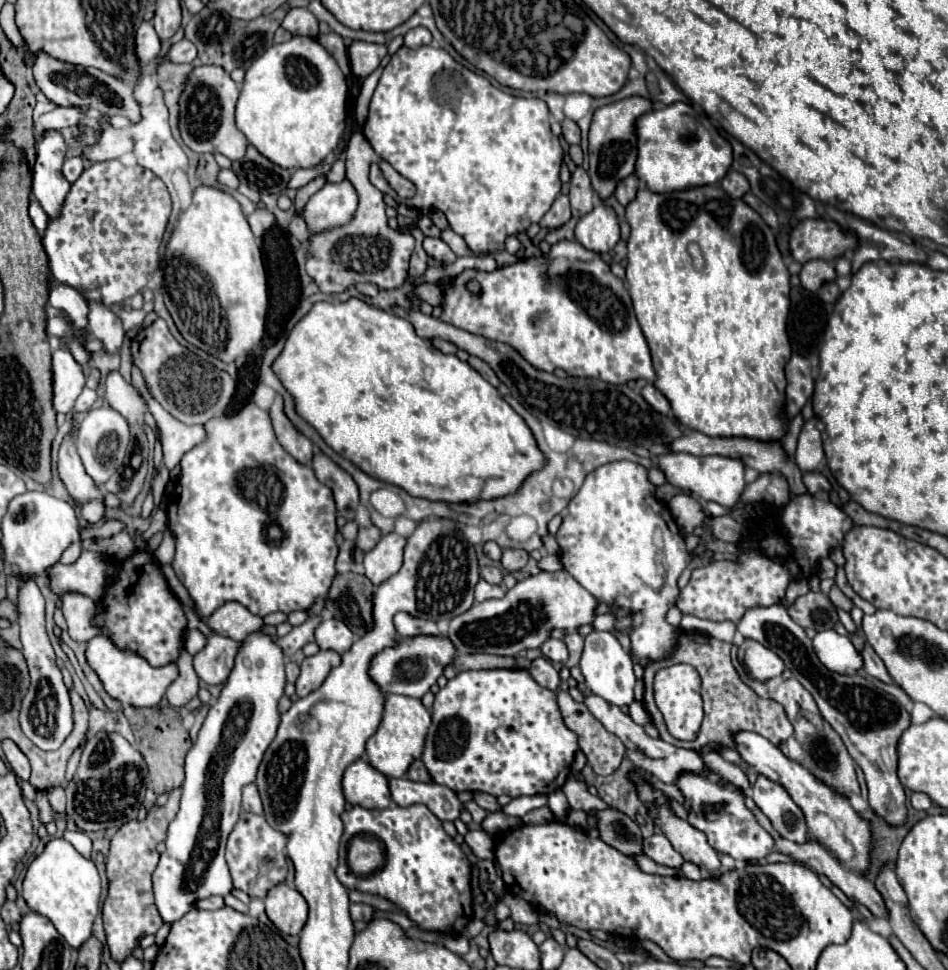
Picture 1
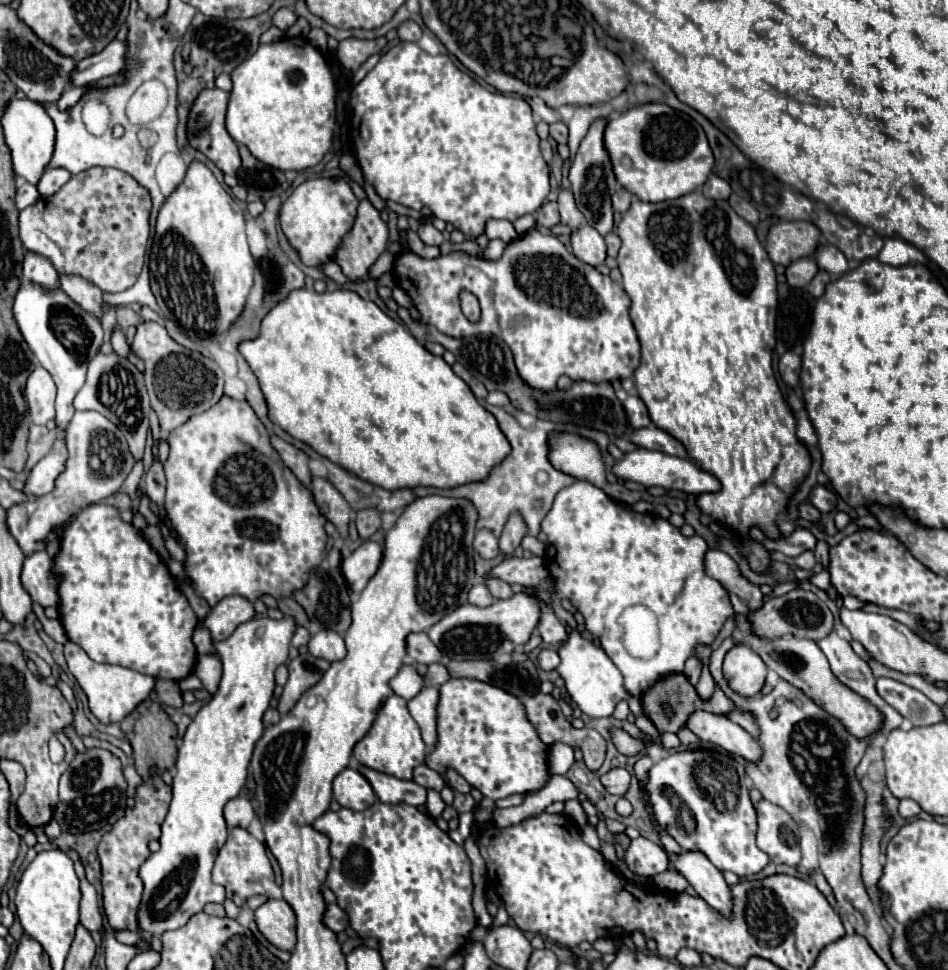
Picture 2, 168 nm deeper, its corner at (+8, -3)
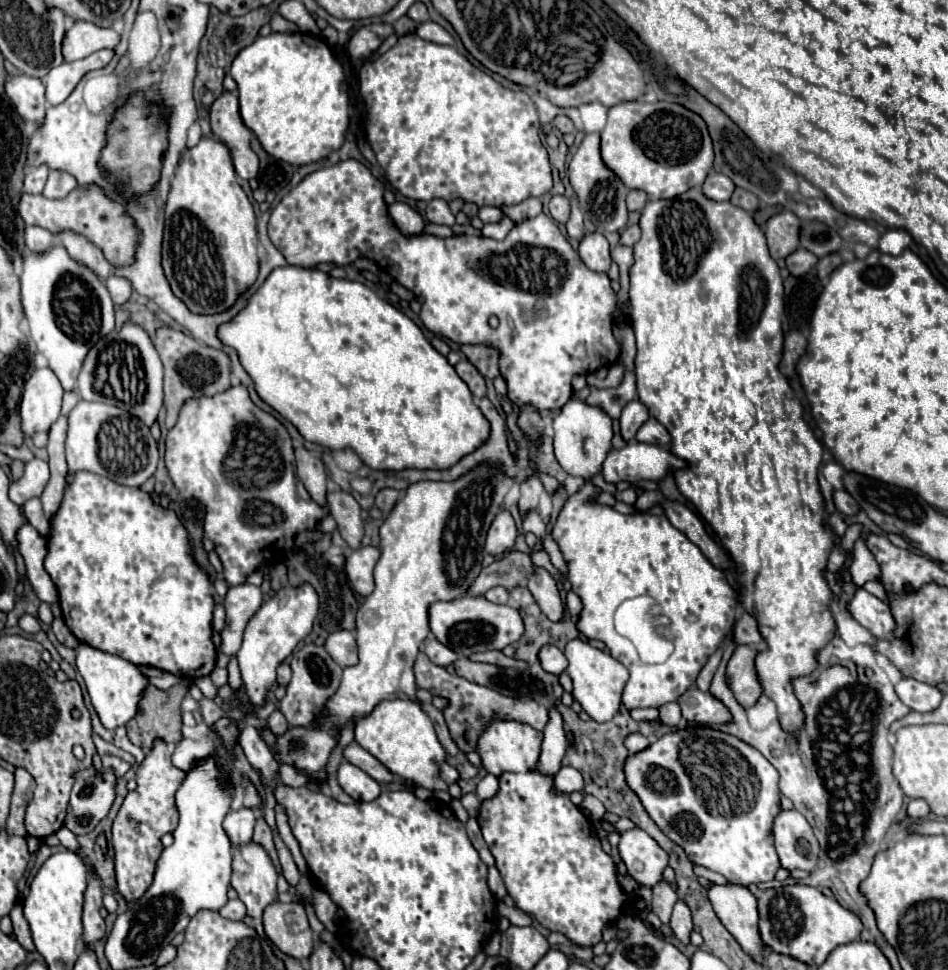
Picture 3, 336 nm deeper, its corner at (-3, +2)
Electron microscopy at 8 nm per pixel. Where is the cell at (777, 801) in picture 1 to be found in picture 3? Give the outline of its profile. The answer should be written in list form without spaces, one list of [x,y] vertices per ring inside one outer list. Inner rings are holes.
[[[796,809],[780,811],[772,827],[774,847],[784,869],[812,871],[818,861],[818,843],[812,827]]]

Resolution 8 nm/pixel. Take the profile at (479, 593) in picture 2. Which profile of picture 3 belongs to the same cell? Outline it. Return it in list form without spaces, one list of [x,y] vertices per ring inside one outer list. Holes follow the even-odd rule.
[[[492,587],[490,591],[484,593],[484,597],[492,603],[508,603],[510,597],[508,597],[508,591],[504,587]]]

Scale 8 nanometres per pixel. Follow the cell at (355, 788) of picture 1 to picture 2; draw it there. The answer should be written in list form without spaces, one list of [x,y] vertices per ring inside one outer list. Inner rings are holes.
[[[345,768],[333,780],[333,796],[343,808],[351,810],[365,810],[377,802],[377,796],[371,784],[359,770]]]

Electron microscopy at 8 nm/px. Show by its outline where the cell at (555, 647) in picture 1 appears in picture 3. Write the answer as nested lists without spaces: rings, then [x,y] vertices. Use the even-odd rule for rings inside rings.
[[[554,645],[542,647],[540,653],[538,653],[538,659],[540,659],[542,667],[544,667],[548,673],[556,673],[556,675],[560,675],[560,673],[566,669],[566,665],[568,665],[564,653],[562,653],[558,647],[554,647]]]

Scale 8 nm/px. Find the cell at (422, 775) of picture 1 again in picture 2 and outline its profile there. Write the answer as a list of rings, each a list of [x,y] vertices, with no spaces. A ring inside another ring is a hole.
[[[421,764],[421,766],[415,768],[413,780],[415,780],[417,784],[421,784],[423,788],[433,788],[433,790],[437,790],[437,792],[445,786],[445,780],[441,778],[441,774],[435,772],[435,770],[431,770],[431,768],[425,766],[425,764]]]

